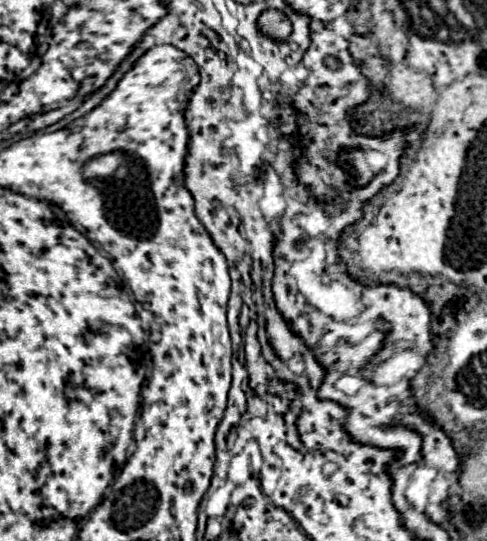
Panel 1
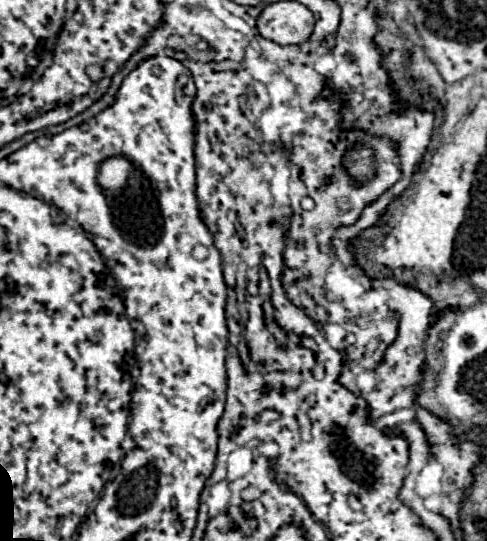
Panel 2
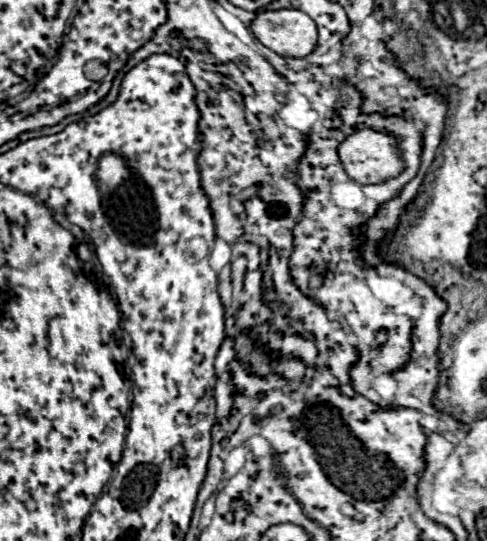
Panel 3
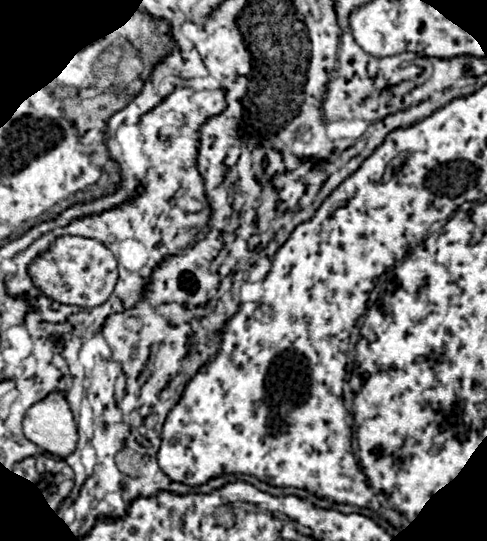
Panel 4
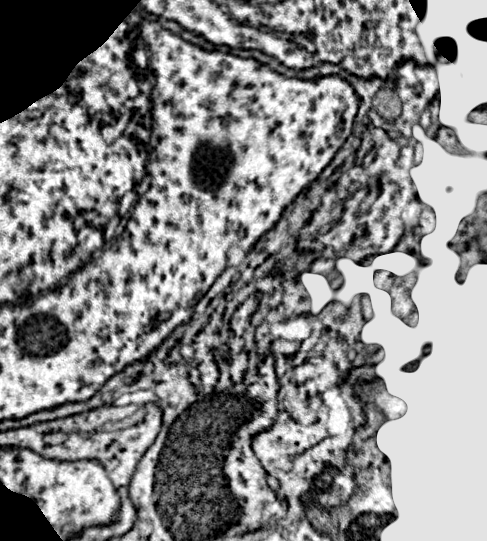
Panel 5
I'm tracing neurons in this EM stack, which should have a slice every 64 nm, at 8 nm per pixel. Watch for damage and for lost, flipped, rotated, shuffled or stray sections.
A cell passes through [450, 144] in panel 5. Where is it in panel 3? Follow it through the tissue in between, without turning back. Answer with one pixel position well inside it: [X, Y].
[290, 36]

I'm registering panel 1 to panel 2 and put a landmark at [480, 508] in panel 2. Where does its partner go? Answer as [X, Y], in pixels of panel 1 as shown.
[484, 505]

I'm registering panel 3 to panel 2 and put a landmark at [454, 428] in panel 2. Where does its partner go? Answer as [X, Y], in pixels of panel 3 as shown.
[458, 432]

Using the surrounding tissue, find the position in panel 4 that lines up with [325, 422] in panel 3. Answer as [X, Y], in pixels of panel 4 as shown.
[275, 99]

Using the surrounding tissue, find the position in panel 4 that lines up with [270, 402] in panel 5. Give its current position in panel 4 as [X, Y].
[197, 144]

